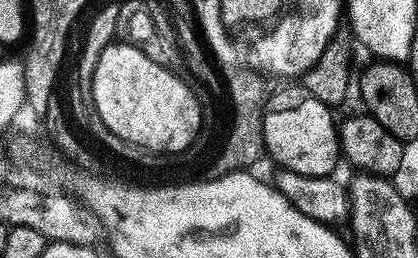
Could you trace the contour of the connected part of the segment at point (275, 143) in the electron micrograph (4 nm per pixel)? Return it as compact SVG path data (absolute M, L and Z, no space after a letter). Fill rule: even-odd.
M306 96L303 102L298 102L295 106L286 106L283 110L271 109L265 115L263 120L263 144L265 153L272 161L275 167L283 170L291 170L300 176L316 176L325 178L335 173L334 169L338 166L338 154L340 158L340 130L334 127L335 111L326 106L319 99Z

